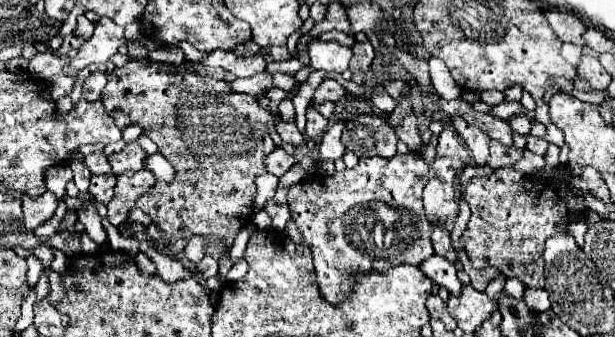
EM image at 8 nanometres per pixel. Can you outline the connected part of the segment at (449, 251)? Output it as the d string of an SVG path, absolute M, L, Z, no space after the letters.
M439 223L435 225L435 229L433 229L433 233L431 233L431 239L433 239L433 249L435 249L437 255L449 259L457 269L463 269L461 263L457 261L457 251L455 251L453 245L451 245L449 233L445 233L445 229L441 229Z

